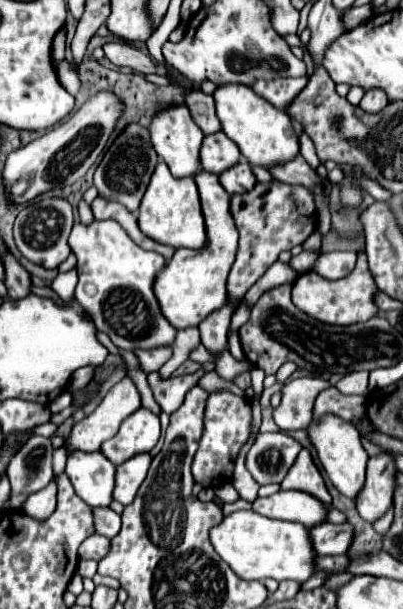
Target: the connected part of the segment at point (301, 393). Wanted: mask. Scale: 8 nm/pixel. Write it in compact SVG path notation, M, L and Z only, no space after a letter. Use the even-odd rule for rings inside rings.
M314 376L300 377L293 379L291 383L285 383L281 405L273 413L279 429L307 429L311 425L313 401L325 387L329 387L329 383L321 377Z

